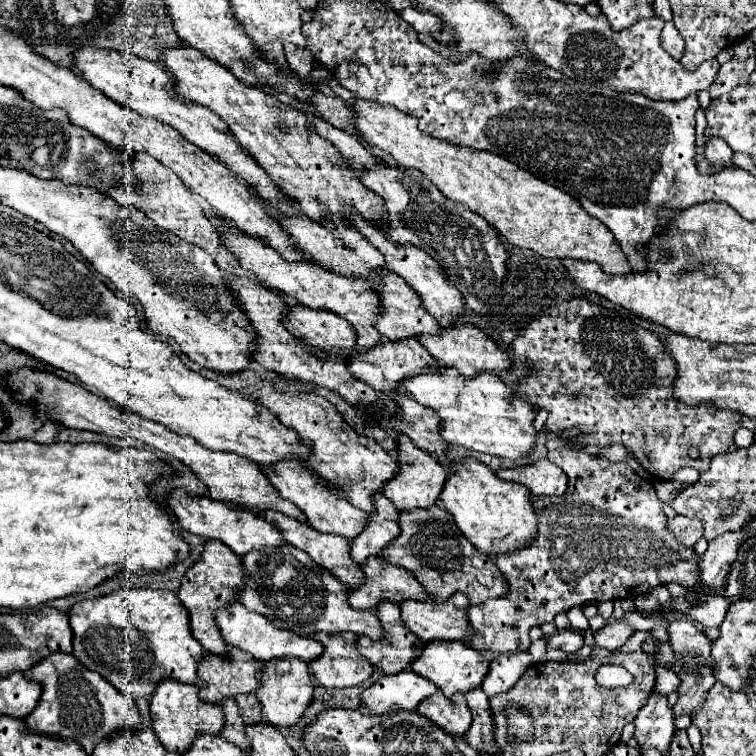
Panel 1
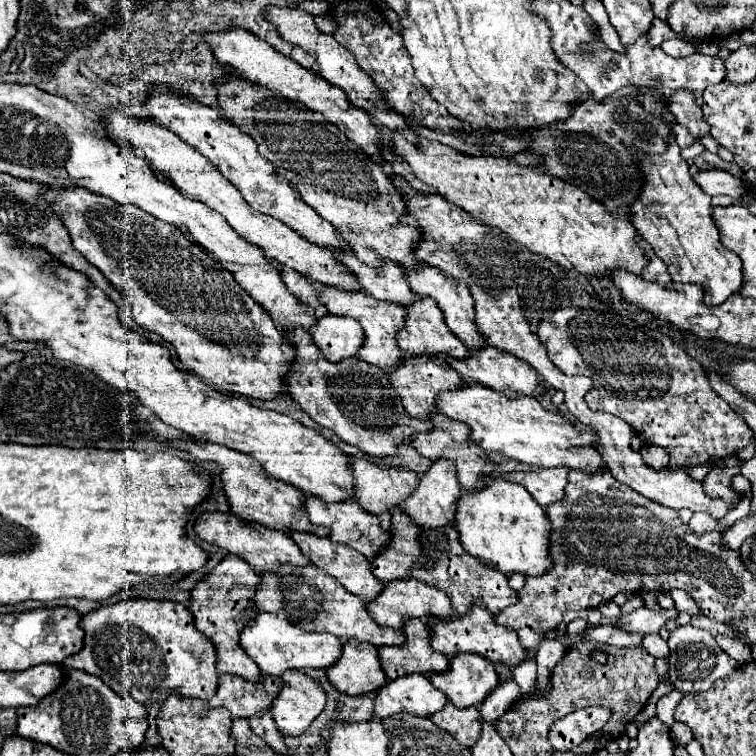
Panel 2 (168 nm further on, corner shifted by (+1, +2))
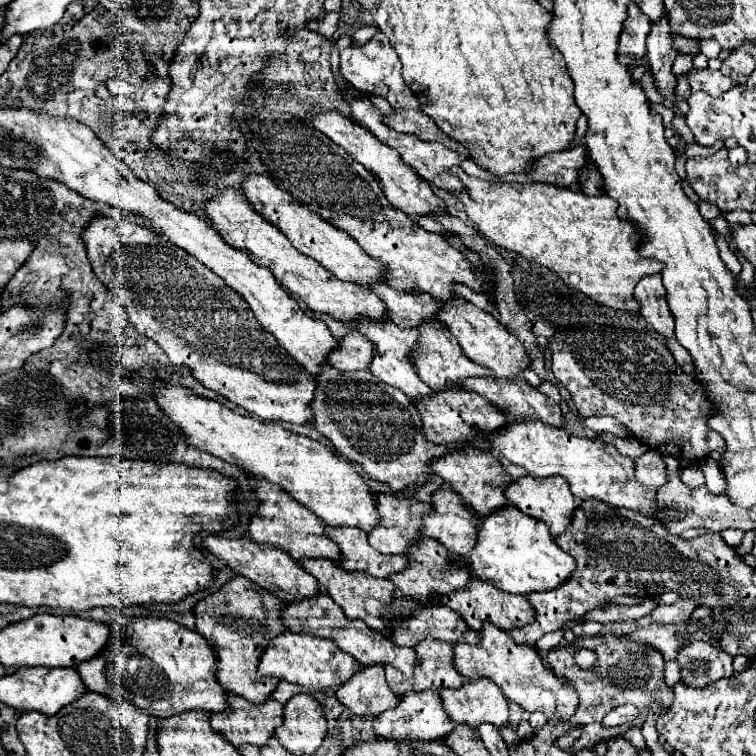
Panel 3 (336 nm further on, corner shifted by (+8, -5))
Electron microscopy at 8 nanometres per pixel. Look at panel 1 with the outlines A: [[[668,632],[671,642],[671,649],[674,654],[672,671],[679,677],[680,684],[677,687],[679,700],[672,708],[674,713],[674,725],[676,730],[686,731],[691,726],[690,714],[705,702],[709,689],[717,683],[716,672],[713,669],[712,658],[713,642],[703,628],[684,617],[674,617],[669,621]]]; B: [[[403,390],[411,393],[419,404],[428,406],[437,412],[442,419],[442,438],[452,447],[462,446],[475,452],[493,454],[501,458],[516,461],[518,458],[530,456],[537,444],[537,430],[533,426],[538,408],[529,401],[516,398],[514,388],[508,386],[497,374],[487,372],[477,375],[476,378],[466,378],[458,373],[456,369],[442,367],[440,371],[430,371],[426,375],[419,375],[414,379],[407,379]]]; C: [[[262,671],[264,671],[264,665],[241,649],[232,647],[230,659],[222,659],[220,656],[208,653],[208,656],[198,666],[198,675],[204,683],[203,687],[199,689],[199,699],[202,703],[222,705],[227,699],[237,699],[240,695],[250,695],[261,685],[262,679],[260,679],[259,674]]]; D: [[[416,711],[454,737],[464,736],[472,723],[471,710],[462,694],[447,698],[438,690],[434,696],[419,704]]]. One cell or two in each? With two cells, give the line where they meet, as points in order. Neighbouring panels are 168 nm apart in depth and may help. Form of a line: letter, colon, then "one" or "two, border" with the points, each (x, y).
A: one
B: one
C: one
D: one

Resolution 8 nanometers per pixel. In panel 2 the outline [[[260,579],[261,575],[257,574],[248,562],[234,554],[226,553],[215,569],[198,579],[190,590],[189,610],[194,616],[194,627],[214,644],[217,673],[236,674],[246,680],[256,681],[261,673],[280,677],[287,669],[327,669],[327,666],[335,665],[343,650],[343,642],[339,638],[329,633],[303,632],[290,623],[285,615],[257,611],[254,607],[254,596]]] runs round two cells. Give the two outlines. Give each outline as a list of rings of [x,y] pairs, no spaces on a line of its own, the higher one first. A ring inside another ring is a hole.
[[[226,553],[218,561],[215,569],[207,572],[190,590],[190,613],[194,616],[194,627],[207,636],[216,649],[217,673],[236,674],[249,681],[256,681],[261,671],[256,662],[240,647],[239,637],[242,628],[257,614],[254,607],[256,587],[260,585],[261,575],[253,570],[248,562],[238,556]]]
[[[260,611],[242,628],[239,642],[261,673],[272,677],[280,677],[287,669],[327,669],[327,666],[335,665],[343,650],[343,642],[333,634],[303,632],[285,615]]]

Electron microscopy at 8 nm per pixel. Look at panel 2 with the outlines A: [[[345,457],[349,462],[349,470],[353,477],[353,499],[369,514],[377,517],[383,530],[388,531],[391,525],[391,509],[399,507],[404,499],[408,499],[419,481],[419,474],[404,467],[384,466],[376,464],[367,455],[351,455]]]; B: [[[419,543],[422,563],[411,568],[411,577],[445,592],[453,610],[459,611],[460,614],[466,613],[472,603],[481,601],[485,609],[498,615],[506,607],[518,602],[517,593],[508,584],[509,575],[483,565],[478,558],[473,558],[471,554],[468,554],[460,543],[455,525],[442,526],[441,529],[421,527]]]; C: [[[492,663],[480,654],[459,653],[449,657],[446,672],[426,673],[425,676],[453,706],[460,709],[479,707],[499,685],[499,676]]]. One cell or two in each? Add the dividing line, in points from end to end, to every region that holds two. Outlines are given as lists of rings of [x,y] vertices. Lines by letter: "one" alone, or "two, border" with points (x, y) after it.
A: one
B: one
C: one

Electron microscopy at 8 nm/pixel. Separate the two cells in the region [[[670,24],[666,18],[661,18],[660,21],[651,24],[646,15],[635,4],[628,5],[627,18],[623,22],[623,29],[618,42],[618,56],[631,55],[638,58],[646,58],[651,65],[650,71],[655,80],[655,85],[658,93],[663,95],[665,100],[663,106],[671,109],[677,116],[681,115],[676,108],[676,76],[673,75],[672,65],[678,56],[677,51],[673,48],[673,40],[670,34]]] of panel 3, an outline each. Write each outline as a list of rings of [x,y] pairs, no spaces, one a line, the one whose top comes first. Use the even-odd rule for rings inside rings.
[[[635,4],[628,5],[627,18],[623,22],[623,29],[618,42],[618,56],[631,55],[646,58],[646,40],[650,35],[651,22]]]
[[[666,18],[650,25],[650,35],[646,40],[646,59],[651,65],[650,71],[655,80],[658,93],[665,100],[663,106],[671,109],[677,116],[681,115],[676,108],[676,76],[673,75],[672,65],[678,56],[673,48],[670,34],[670,24]]]

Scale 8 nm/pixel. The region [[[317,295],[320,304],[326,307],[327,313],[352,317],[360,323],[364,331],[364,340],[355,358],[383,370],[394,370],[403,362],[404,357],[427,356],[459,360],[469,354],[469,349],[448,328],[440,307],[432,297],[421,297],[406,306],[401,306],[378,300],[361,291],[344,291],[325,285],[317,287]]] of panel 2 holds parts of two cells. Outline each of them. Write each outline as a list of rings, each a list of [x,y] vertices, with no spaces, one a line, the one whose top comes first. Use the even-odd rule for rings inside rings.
[[[319,285],[317,287],[318,301],[326,307],[327,313],[334,316],[355,318],[364,331],[362,347],[359,348],[355,358],[369,362],[373,366],[391,371],[403,362],[400,347],[396,345],[395,335],[403,329],[406,317],[405,306],[384,300],[378,300],[361,291],[344,291],[333,286]]]
[[[425,296],[405,306],[406,317],[403,329],[395,335],[396,345],[405,357],[427,356],[446,359],[463,359],[469,354],[469,349],[448,328],[444,315],[434,298]]]

